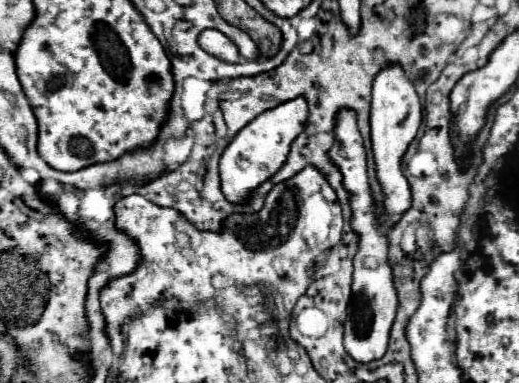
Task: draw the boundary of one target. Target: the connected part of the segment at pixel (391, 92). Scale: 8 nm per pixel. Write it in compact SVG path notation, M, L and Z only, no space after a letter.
M390 66L382 70L372 86L372 114L370 114L370 126L372 126L372 152L376 160L376 178L384 192L384 210L386 210L386 222L384 228L394 228L396 222L410 210L412 206L412 192L410 182L404 176L402 170L402 158L410 146L410 142L416 138L416 132L422 122L422 106L418 100L418 94L414 90L414 84L406 78L404 70L400 66Z

